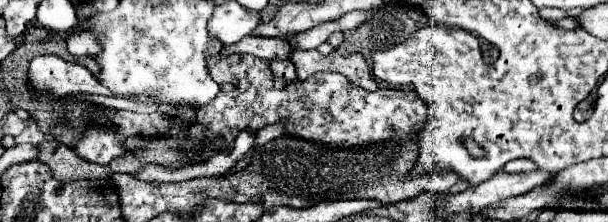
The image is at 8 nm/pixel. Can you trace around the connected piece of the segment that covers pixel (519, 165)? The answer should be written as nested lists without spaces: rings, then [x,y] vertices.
[[[515,159],[513,163],[505,163],[505,167],[503,167],[503,171],[505,173],[529,173],[529,171],[535,171],[537,169],[537,165],[531,161],[531,159]]]

